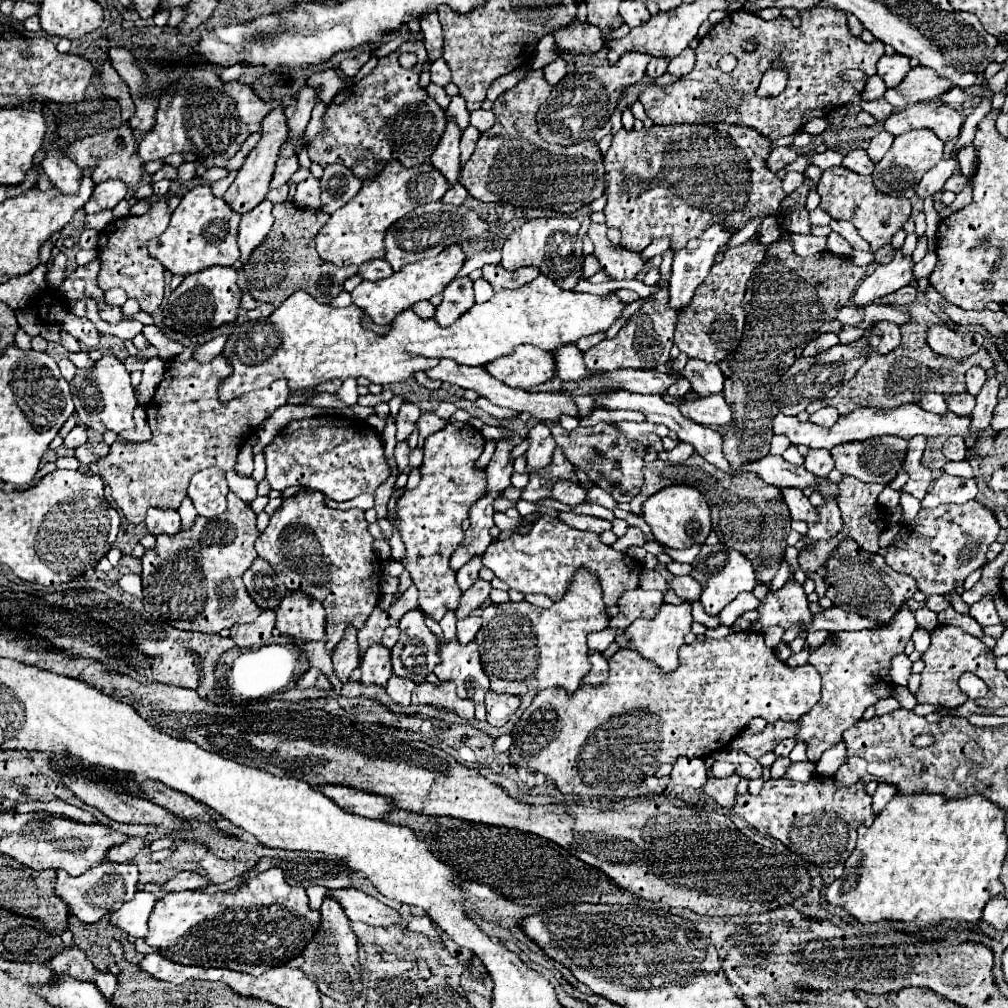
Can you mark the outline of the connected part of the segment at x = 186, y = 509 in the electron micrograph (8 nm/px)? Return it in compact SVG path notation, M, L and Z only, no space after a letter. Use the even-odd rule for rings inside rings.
M185 498L183 502L181 502L181 506L179 506L179 516L181 516L181 528L193 528L193 522L195 522L195 518L197 518L197 510L195 510L195 506L191 504L191 500L189 498Z

